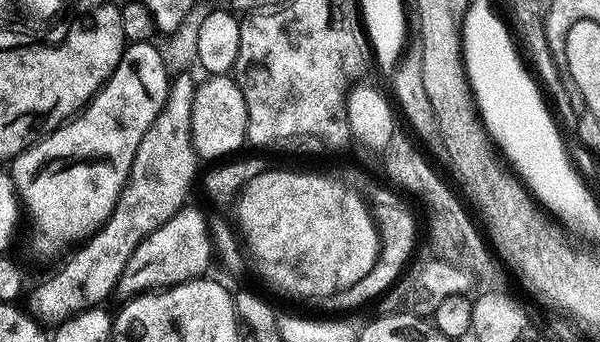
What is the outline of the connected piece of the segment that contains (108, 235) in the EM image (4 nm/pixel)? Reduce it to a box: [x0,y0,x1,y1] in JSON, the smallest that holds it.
[27,75,198,325]

